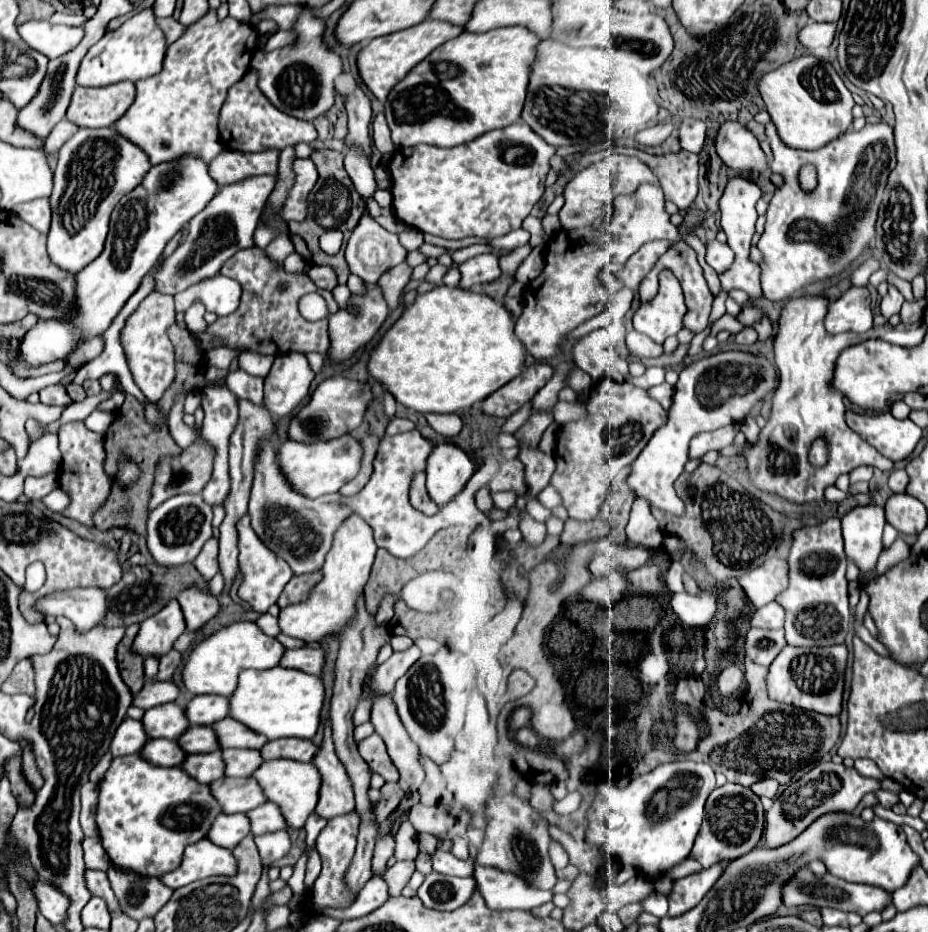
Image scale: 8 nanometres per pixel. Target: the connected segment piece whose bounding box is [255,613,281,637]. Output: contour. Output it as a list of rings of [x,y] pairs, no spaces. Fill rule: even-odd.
[[[269,613],[261,615],[255,623],[257,623],[257,627],[259,627],[261,631],[265,631],[265,635],[275,637],[275,635],[279,635],[279,633],[281,633],[281,631],[277,631],[277,619],[275,619],[275,617],[271,617]]]

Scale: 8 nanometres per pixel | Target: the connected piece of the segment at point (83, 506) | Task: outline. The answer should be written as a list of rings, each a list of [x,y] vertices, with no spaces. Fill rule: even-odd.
[[[71,421],[59,431],[59,449],[63,453],[63,463],[59,469],[59,487],[69,495],[69,505],[61,511],[61,515],[79,521],[85,527],[93,527],[95,511],[107,501],[111,491],[111,479],[105,473],[105,437],[101,433],[93,433],[85,427],[83,421]]]

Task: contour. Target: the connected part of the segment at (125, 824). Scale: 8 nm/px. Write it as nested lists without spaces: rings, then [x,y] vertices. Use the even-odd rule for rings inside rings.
[[[139,755],[115,757],[99,783],[97,827],[101,845],[113,865],[159,877],[181,863],[183,849],[205,839],[209,823],[221,813],[209,785],[197,783],[181,767],[157,767]]]

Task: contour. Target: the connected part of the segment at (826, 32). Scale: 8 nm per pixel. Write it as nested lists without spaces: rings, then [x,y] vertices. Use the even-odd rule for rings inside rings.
[[[809,23],[797,33],[797,41],[805,49],[817,49],[817,47],[829,47],[833,43],[837,27],[835,23]]]

